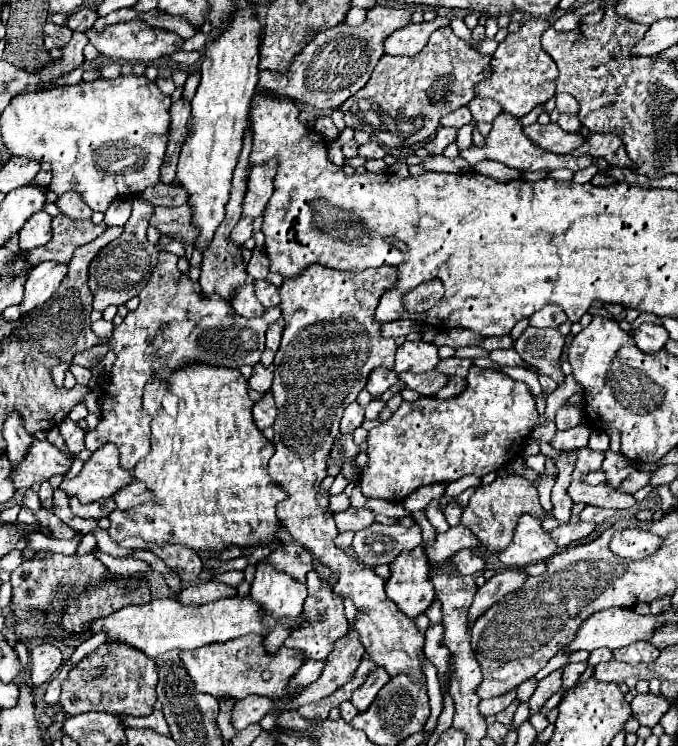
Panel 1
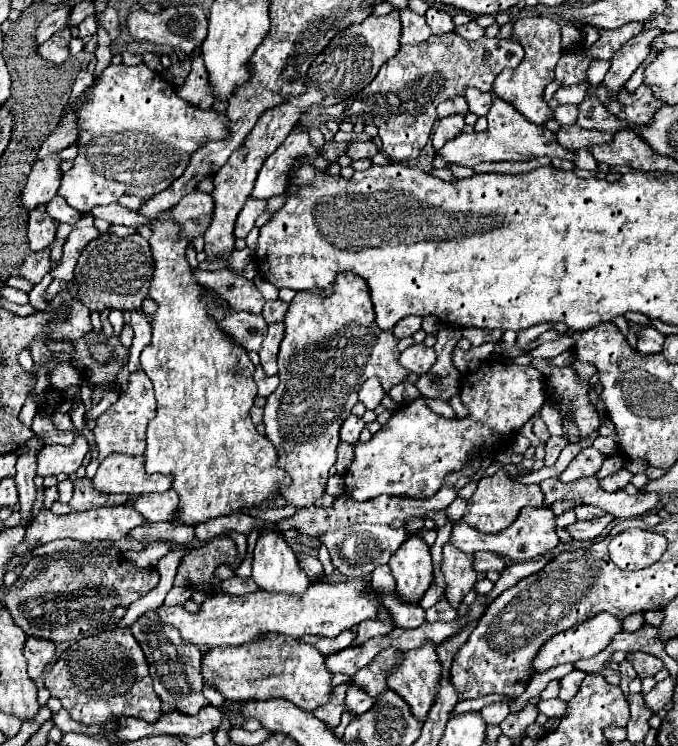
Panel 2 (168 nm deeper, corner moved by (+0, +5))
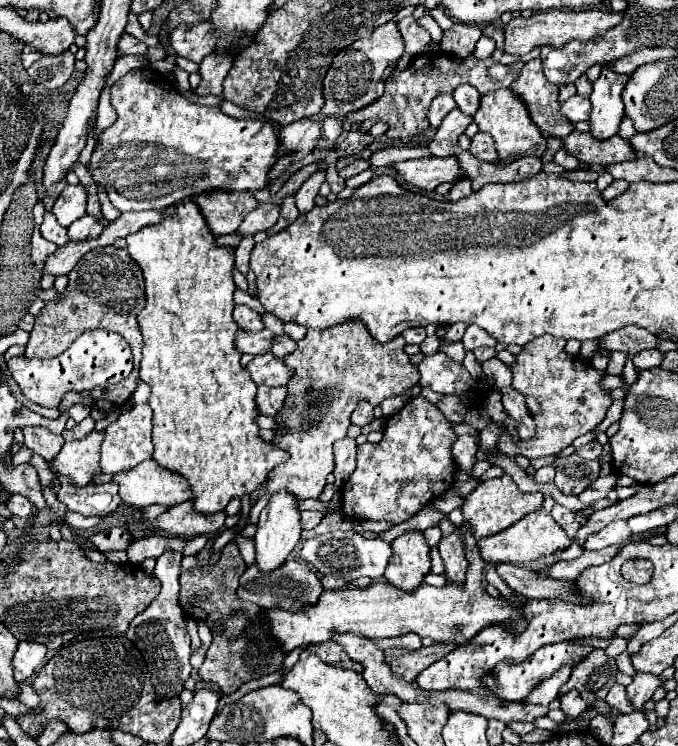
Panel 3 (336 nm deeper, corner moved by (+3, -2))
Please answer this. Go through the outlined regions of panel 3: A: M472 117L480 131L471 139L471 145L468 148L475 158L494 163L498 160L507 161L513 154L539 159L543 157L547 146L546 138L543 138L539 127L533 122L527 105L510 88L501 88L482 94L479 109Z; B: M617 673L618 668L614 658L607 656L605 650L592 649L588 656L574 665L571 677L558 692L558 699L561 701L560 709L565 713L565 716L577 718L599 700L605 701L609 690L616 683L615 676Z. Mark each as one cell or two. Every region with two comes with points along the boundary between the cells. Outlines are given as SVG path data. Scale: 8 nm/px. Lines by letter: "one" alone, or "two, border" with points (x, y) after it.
A: two, border (480, 131), (486, 132), (493, 139), (498, 159)
B: two, border (558, 697), (574, 689), (588, 706)

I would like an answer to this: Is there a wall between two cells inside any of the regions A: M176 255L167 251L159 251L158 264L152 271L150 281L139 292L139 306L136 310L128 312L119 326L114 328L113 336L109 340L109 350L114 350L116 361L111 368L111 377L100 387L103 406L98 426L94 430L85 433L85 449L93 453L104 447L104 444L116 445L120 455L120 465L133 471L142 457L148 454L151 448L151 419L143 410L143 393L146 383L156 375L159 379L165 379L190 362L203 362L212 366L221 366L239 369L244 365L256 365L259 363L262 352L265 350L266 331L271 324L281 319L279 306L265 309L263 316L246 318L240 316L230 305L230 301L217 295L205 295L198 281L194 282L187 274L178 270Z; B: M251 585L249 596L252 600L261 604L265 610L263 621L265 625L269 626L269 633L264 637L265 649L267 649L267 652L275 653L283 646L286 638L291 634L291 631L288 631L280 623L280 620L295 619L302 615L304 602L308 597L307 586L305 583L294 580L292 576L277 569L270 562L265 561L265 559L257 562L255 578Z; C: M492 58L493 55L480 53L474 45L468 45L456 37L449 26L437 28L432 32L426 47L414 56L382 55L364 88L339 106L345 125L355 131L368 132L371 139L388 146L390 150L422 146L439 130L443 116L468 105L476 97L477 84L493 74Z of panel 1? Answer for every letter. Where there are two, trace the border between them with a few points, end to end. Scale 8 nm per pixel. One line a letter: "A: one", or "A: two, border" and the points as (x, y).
A: one
B: one
C: one

